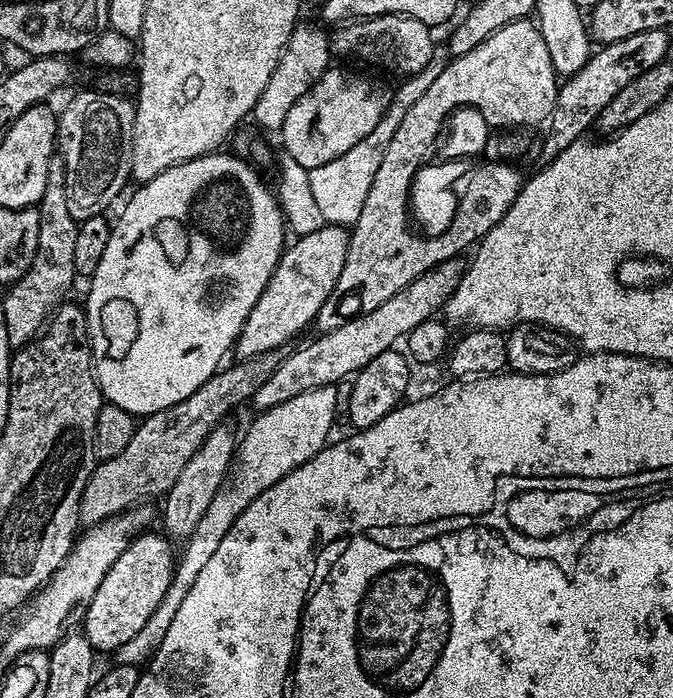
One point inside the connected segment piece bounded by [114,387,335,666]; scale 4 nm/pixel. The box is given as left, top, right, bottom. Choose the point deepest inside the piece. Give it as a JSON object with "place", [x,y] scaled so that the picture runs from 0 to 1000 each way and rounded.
{"place":[425,625]}

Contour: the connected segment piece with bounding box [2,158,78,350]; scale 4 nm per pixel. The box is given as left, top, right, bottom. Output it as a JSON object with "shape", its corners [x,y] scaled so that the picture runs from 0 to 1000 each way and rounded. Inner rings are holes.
{"shape":[[[79,226],[68,255],[68,272],[58,289],[59,317],[56,318],[56,358],[45,387],[33,393],[24,405],[10,414],[3,444],[9,450],[9,484],[13,500],[36,497],[55,481],[71,463],[79,447],[97,428],[107,413],[107,401],[114,400],[110,381],[110,351],[116,342],[116,318],[104,307],[98,284],[98,249],[95,231]],[[95,424],[95,426],[94,426]]]}

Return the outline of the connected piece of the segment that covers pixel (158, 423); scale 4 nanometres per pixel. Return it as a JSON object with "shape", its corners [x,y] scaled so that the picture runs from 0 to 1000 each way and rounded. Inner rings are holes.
{"shape":[[[419,497],[355,514],[346,527],[334,526],[322,532],[305,550],[294,553],[282,570],[270,570],[270,576],[247,587],[235,587],[227,596],[212,597],[204,606],[199,628],[193,628],[187,645],[181,645],[181,650],[169,650],[169,656],[147,660],[138,670],[116,719],[119,751],[149,751],[192,728],[224,718],[224,711],[242,712],[259,696],[264,679],[270,679],[270,668],[288,656],[294,639],[300,639],[312,616],[318,616],[337,597],[333,595],[348,589],[361,573],[363,577],[373,574],[383,553],[389,553],[401,536],[413,530],[428,507],[429,500]]]}

